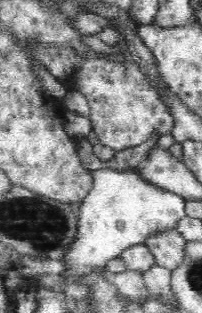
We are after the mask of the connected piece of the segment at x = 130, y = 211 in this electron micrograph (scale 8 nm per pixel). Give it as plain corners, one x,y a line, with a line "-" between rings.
141,166
129,170
99,168
91,179
91,190
77,205
77,238
65,262
76,272
89,272
91,268
106,266
111,258
117,258
124,250
143,243
151,232
175,229
177,223
186,216
186,198
163,186
157,186
155,182
149,182
144,178

